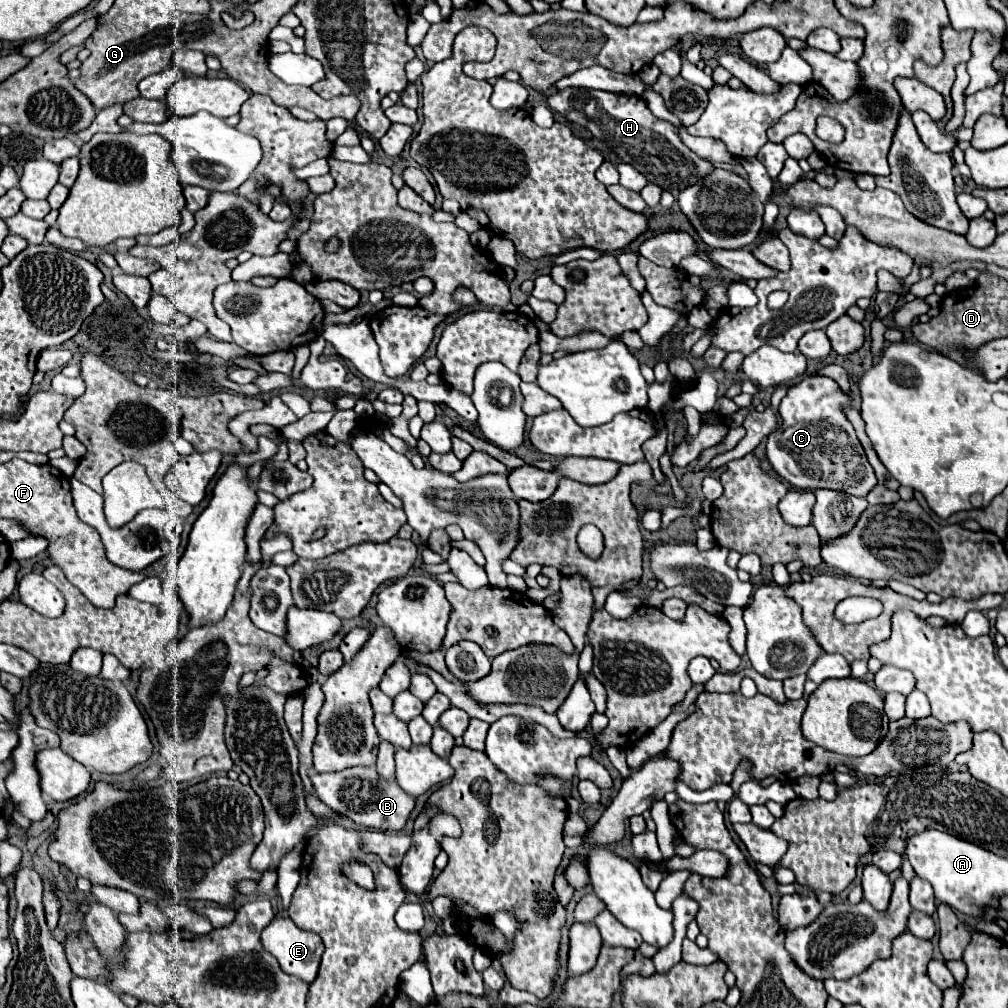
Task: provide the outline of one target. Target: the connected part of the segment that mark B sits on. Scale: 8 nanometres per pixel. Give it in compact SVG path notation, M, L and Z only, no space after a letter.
M352 767L338 773L310 773L310 781L320 801L338 811L340 815L356 821L358 825L372 829L392 829L398 831L406 825L410 811L414 809L414 797L406 795L396 781L382 779L374 767Z

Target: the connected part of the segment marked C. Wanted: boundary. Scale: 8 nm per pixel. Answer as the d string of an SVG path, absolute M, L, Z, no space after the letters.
M806 375L800 383L788 387L786 397L782 399L782 425L768 435L766 459L770 461L772 469L798 491L836 489L854 497L866 497L870 489L874 489L876 475L866 459L852 423L848 423L844 417L844 405L852 405L852 395L844 393L836 381L824 375Z

